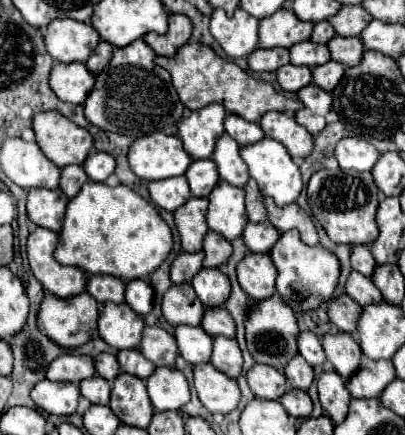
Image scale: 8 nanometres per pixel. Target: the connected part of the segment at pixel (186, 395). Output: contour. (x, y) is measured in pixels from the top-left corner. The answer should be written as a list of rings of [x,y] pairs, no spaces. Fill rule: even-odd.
[[[156,368],[146,380],[146,388],[156,410],[180,410],[190,402],[190,388],[176,368]]]

